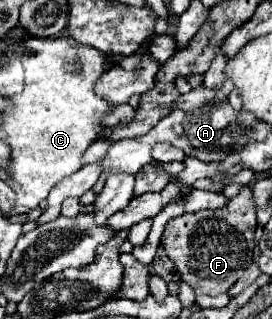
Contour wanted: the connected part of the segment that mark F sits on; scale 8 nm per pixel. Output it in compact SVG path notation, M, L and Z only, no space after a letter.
M243 185L239 195L229 199L223 209L205 209L195 217L175 217L167 223L161 243L165 245L167 257L175 263L183 281L187 281L195 295L219 295L243 275L245 267L253 261L255 249L255 203L251 199L249 185Z

